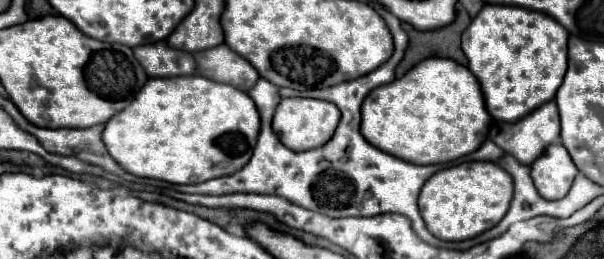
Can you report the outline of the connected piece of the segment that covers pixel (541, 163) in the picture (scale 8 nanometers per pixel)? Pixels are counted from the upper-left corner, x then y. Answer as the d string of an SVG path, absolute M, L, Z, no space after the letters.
M552 143L532 163L532 181L544 199L562 199L570 191L576 173L576 165L560 143Z

